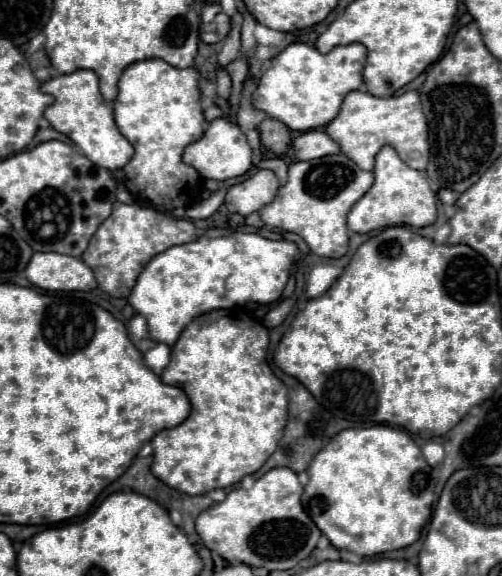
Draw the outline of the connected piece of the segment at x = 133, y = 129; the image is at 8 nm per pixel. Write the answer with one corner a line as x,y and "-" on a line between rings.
162,59
136,61
124,69
114,101
114,119
136,151
122,169
122,183
134,197
146,199
152,205
166,205
168,209
190,207
198,201
202,179
194,167
182,161
184,147
204,133
198,81
200,75
194,67
176,69

